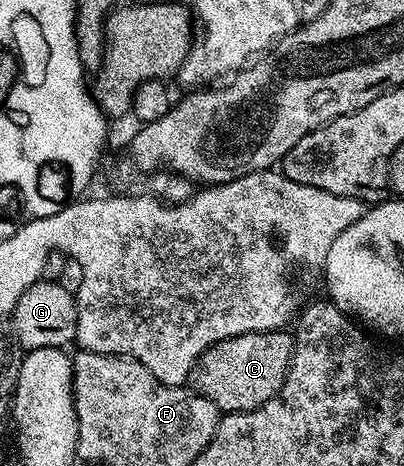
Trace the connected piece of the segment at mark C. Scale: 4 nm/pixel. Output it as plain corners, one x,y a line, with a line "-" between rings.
291,331
247,332
226,338
207,348
192,368
190,387
202,398
210,398
221,413
249,412
262,406
284,385
292,361

